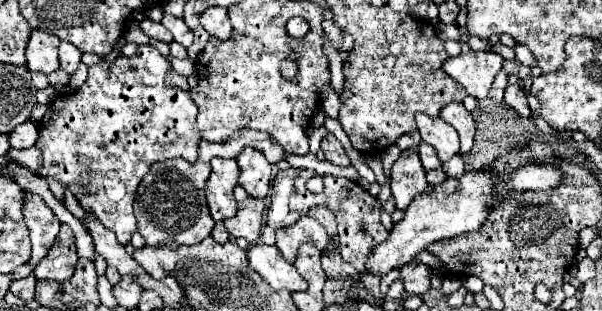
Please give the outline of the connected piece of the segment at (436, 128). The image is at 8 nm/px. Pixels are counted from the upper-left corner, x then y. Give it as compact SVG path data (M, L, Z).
M417 113L415 119L417 119L417 129L421 133L421 139L437 149L441 163L449 161L453 155L459 153L459 135L449 123L445 123L439 117L431 119L429 115L423 113Z

